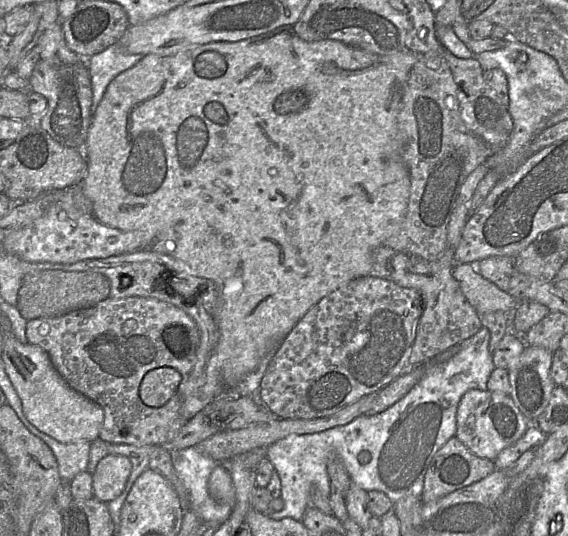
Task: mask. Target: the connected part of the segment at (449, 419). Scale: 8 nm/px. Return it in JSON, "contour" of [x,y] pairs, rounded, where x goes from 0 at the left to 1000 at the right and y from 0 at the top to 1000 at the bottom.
{"contour":[[[849,610],[840,623],[836,623],[826,632],[820,632],[806,640],[806,644],[810,646],[810,653],[787,675],[775,679],[762,679],[755,683],[745,705],[708,744],[694,752],[680,765],[665,772],[636,774],[632,778],[627,778],[609,793],[586,797],[583,800],[567,806],[549,808],[548,813],[558,813],[558,812],[579,813],[576,817],[574,828],[567,830],[567,838],[570,838],[572,832],[574,853],[579,854],[583,851],[595,853],[600,858],[602,866],[606,868],[606,873],[611,884],[614,886],[618,899],[625,901],[643,916],[674,918],[683,925],[683,929],[692,938],[720,924],[739,927],[745,914],[746,890],[762,853],[803,810],[803,772],[812,743],[826,728],[849,728],[849,729],[857,728],[859,707],[871,687],[871,681],[868,677],[868,660],[861,653],[861,634],[863,634],[861,618],[854,610]]]}

